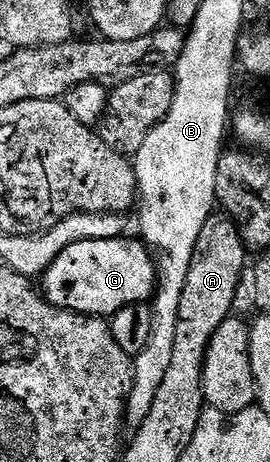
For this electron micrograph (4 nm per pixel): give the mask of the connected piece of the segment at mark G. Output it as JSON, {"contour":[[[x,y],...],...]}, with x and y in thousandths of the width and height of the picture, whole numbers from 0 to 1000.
{"contour":[[[481,511],[296,519],[252,528],[252,537],[237,537],[237,545],[193,563],[148,602],[148,628],[170,652],[226,671],[337,684],[419,684],[463,662],[552,656],[581,617],[574,552],[537,524],[493,524]]]}

